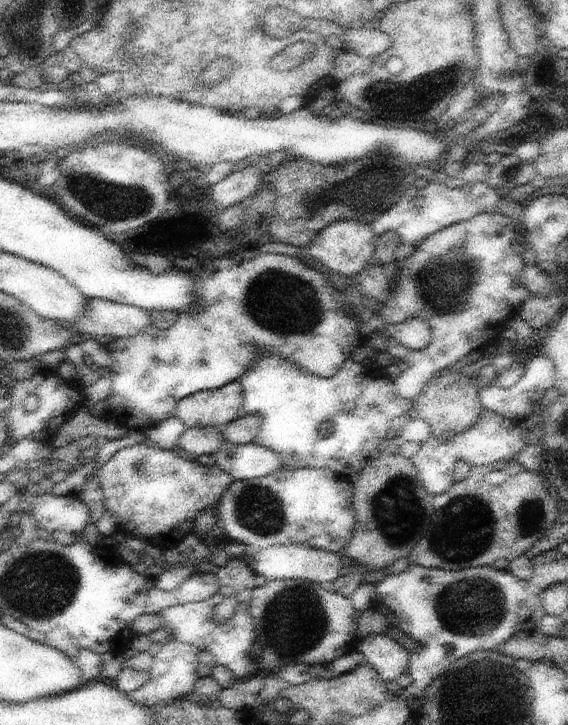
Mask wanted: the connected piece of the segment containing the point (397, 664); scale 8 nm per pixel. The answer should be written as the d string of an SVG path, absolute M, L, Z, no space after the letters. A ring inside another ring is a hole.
M383 634L363 636L357 650L362 652L365 660L387 682L396 681L408 671L411 654L396 643L394 638Z

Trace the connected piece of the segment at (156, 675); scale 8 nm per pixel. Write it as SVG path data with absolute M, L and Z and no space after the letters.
M174 639L163 644L160 652L154 657L154 666L149 670L150 680L142 688L129 693L130 700L154 707L158 702L168 702L174 698L191 696L194 684L198 680L196 668L199 664L200 651L192 644Z

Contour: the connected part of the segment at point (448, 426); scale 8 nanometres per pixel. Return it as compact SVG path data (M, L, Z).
M451 371L433 377L424 386L418 399L414 400L410 412L413 412L417 418L424 420L431 427L434 437L449 439L474 425L483 409L479 398L476 376L466 376L466 374Z

